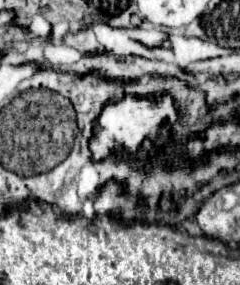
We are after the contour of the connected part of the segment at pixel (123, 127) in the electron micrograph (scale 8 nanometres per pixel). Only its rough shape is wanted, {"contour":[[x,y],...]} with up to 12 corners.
{"contour":[[171,96],[109,102],[89,148],[95,160],[169,140]]}

